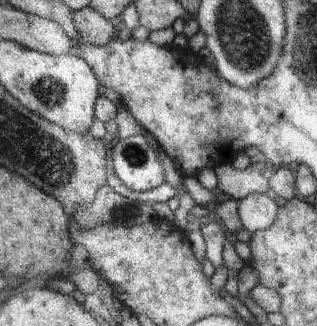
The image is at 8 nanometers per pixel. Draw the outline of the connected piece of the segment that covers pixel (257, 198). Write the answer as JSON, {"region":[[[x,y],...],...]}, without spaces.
{"region":[[[252,193],[240,201],[243,228],[251,233],[267,229],[276,220],[279,206],[266,193]]]}

